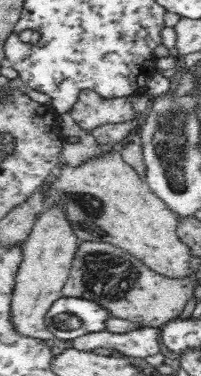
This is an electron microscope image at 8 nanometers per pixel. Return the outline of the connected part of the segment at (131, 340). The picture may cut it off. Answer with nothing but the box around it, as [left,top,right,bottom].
[70,327,160,358]

